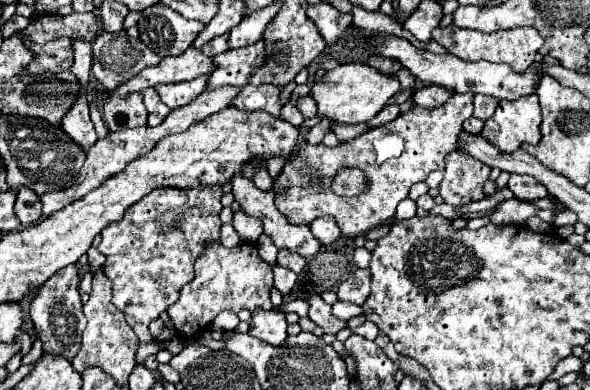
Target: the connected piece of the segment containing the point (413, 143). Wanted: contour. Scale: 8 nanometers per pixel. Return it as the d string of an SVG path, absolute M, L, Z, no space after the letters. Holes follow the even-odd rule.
M464 93L452 95L444 105L434 109L414 105L410 111L400 113L394 121L368 129L356 139L336 147L326 147L324 143L310 145L308 141L300 143L296 155L286 161L280 175L272 181L276 209L292 225L310 225L316 217L330 215L336 219L342 235L350 239L390 221L396 213L396 205L408 197L414 183L424 181L430 171L444 169L444 157L456 149L462 123L472 117L472 99L472 93ZM346 167L356 167L366 175L366 189L356 197L340 197L332 191L336 173ZM312 175L320 175L320 179L324 179L324 191L316 187L316 179L312 181Z

